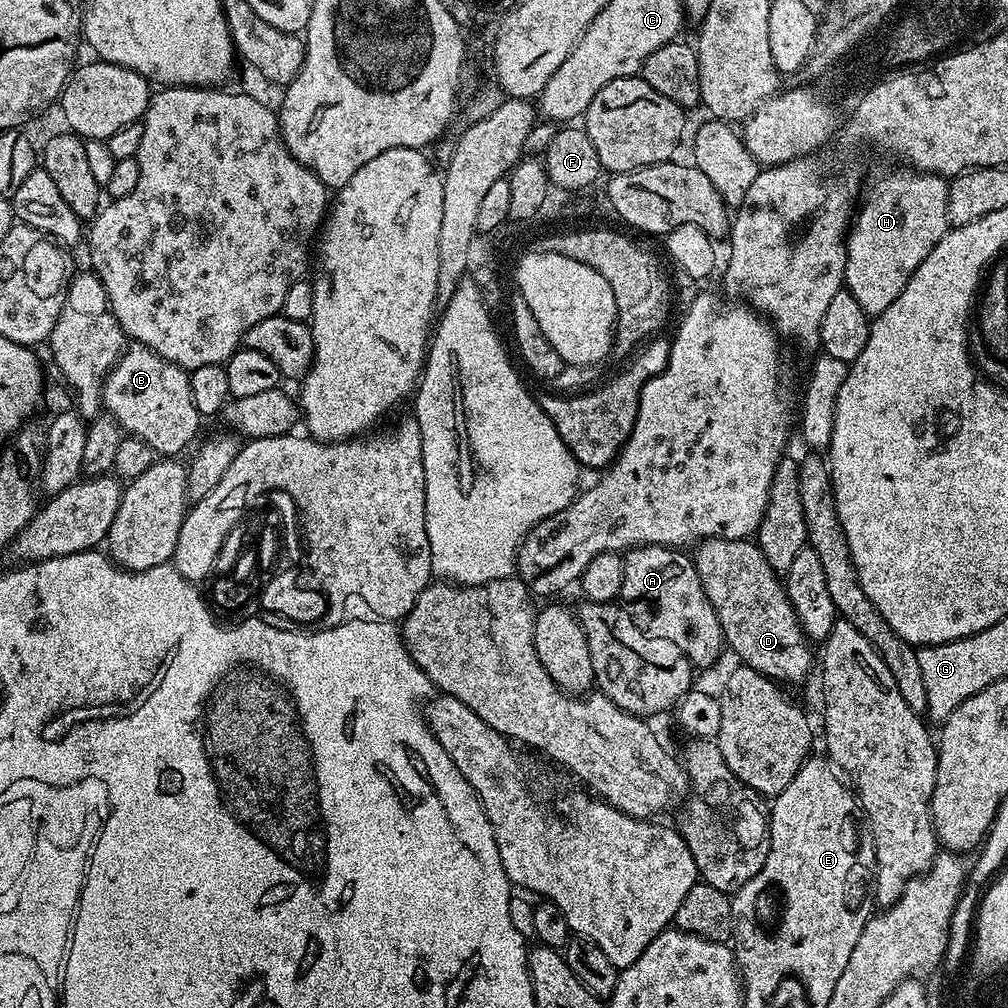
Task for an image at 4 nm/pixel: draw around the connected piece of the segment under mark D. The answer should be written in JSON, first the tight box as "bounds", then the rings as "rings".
{"bounds":[694,539,814,680],"rings":[[[751,539],[746,540],[701,540],[694,548],[694,563],[698,570],[698,578],[702,578],[702,590],[706,590],[706,598],[710,598],[710,606],[714,606],[714,614],[718,614],[718,622],[724,631],[725,645],[737,656],[739,663],[745,668],[758,670],[771,680],[804,680],[808,671],[814,668],[812,648],[802,626],[796,617],[794,606],[790,602],[784,581],[766,562],[759,544]]]}

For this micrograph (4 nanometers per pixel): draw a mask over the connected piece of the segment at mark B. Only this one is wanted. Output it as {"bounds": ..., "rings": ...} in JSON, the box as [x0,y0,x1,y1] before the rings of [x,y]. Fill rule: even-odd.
{"bounds":[102,342,202,458],"rings":[[[132,342],[125,347],[124,355],[116,361],[104,379],[102,404],[107,415],[111,416],[125,433],[142,438],[142,442],[150,442],[150,446],[160,458],[179,457],[179,452],[201,435],[199,432],[202,417],[198,406],[194,406],[194,398],[190,394],[188,372],[176,364],[166,362],[145,344]]]}

